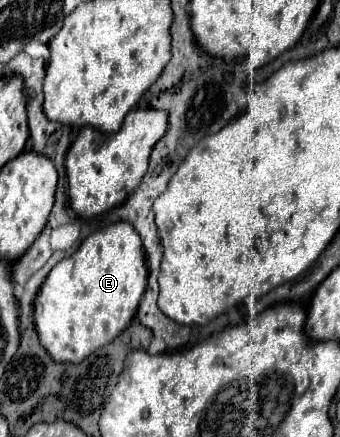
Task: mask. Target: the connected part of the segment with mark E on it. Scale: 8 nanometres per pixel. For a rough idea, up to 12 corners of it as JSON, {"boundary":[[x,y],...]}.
{"boundary":[[132,223],[52,267],[34,325],[80,363],[136,315],[146,279]]}

